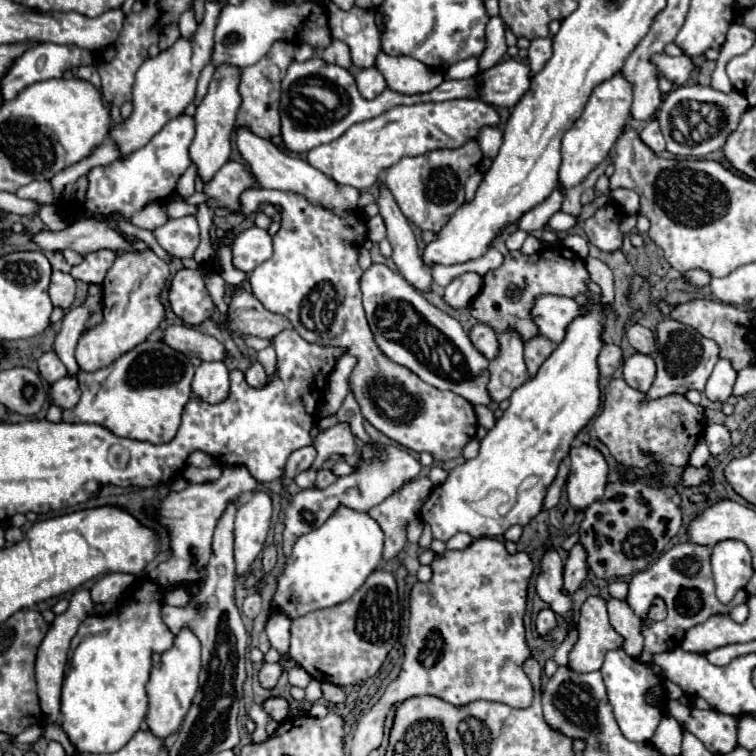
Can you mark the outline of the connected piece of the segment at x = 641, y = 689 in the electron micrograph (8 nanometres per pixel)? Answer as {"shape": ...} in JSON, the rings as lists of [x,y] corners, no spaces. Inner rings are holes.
{"shape":[[[624,650],[608,652],[600,672],[604,676],[608,700],[614,708],[614,716],[616,716],[616,722],[618,722],[622,734],[634,742],[648,742],[654,736],[658,722],[664,718],[664,712],[666,712],[666,706],[664,706],[666,690],[664,690],[660,676],[656,676],[648,664],[628,656]],[[646,696],[652,696],[654,704],[648,704]]]}

